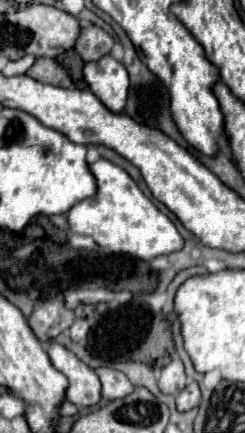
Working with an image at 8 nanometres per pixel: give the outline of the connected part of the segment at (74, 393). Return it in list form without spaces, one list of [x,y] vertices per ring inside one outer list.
[[[50,341],[46,347],[52,365],[66,375],[68,379],[68,401],[76,407],[94,407],[102,399],[102,385],[100,379],[92,369],[88,369],[82,361],[76,359],[66,347]]]

